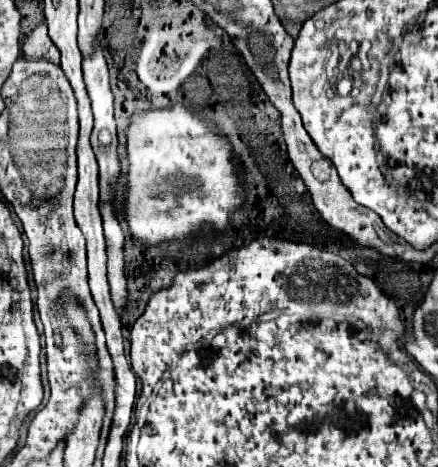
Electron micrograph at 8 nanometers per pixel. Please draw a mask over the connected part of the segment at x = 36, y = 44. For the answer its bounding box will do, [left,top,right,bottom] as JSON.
[20,23,60,63]

